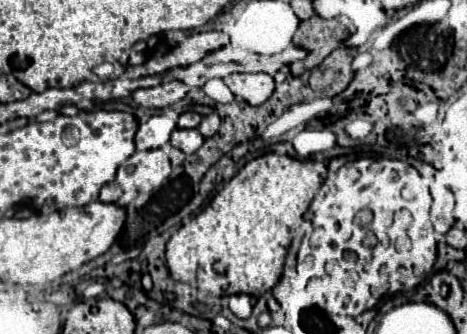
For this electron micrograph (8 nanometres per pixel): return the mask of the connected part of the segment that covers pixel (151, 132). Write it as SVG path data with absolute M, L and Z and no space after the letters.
M155 115L139 127L135 135L135 145L137 149L161 149L169 143L169 137L173 131L175 131L173 119L165 115Z

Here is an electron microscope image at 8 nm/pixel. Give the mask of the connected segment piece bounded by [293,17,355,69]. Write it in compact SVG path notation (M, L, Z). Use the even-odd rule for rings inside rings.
M311 17L299 25L299 31L295 33L293 43L297 47L303 47L309 51L307 59L303 61L307 69L317 67L335 47L345 41L355 27L351 25L349 19L321 19L321 17Z

